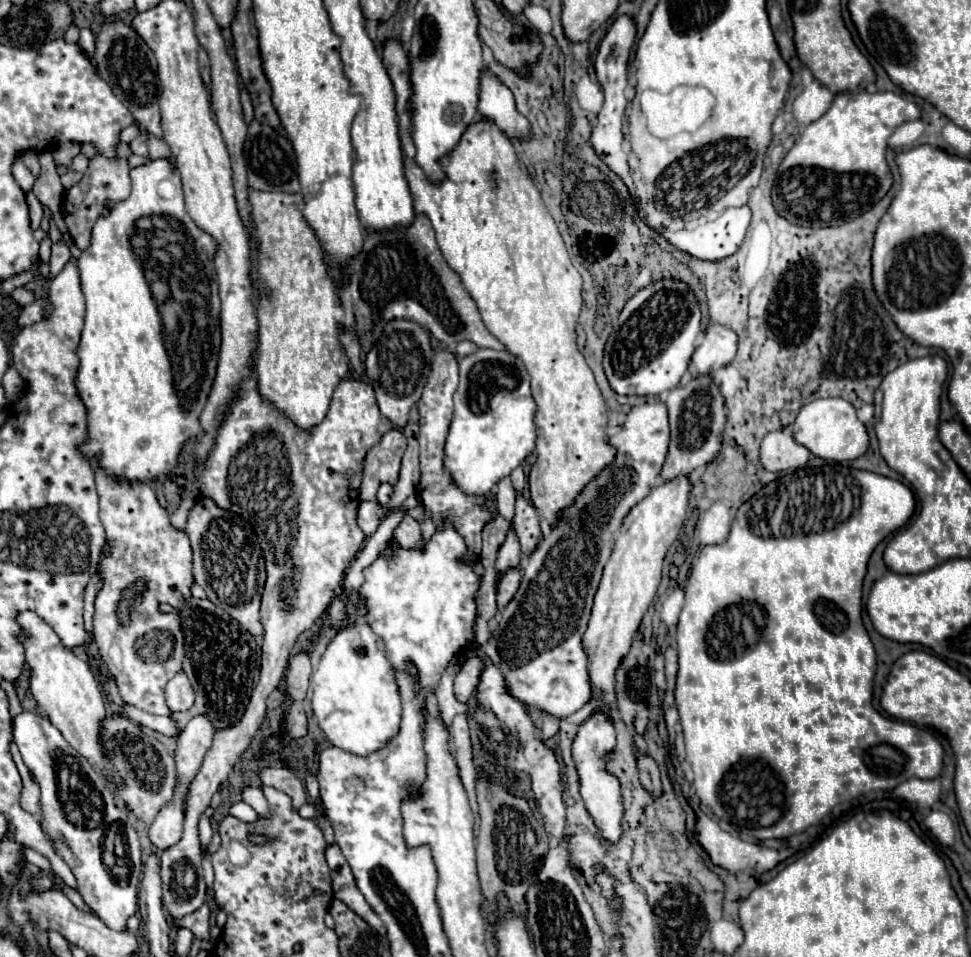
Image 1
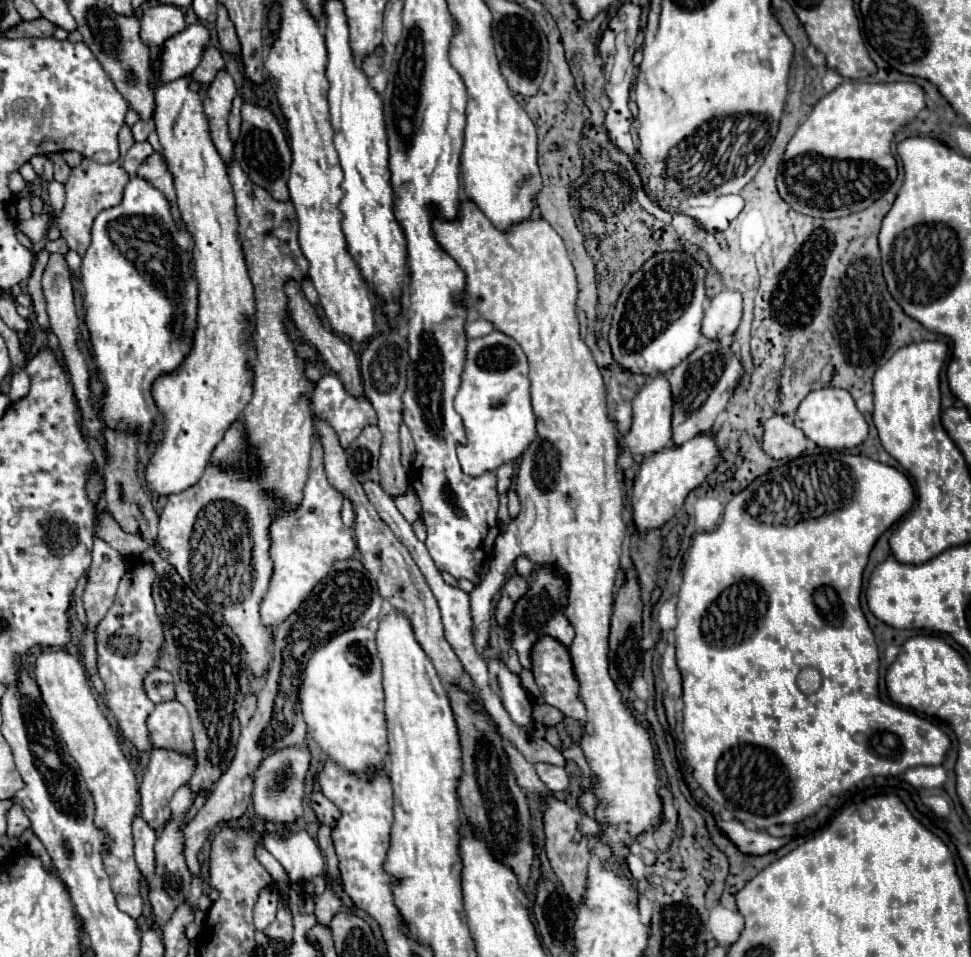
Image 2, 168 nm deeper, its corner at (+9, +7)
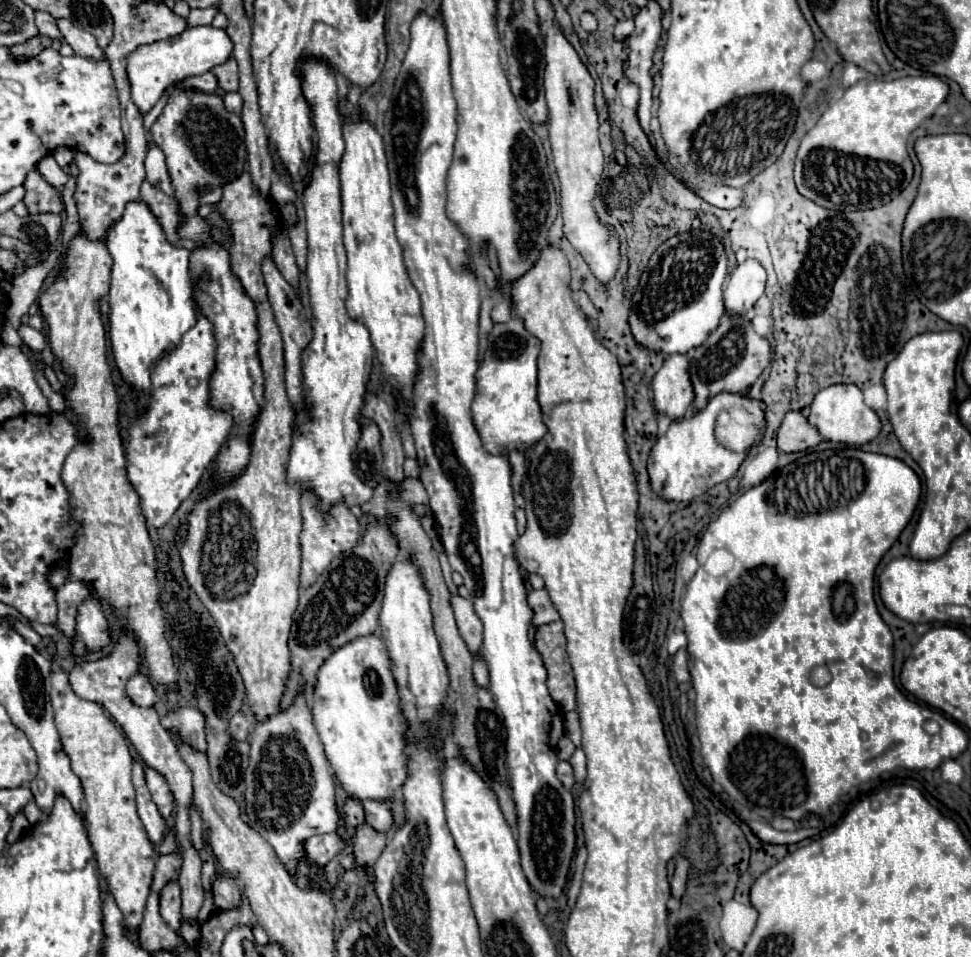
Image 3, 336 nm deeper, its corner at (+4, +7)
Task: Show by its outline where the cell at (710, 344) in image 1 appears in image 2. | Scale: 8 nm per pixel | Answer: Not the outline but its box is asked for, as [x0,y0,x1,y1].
[702,291,742,341]

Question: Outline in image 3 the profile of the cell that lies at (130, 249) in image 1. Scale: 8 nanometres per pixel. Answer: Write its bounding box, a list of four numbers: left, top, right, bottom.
[107,201,197,391]

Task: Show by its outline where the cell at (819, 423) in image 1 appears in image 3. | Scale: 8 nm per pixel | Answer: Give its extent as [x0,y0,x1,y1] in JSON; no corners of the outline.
[809,383,881,445]

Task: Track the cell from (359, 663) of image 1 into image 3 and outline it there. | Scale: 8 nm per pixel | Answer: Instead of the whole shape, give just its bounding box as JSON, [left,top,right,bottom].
[311,637,407,801]

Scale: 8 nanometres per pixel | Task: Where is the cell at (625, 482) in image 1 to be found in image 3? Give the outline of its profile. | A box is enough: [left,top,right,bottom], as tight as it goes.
[653,353,693,417]

